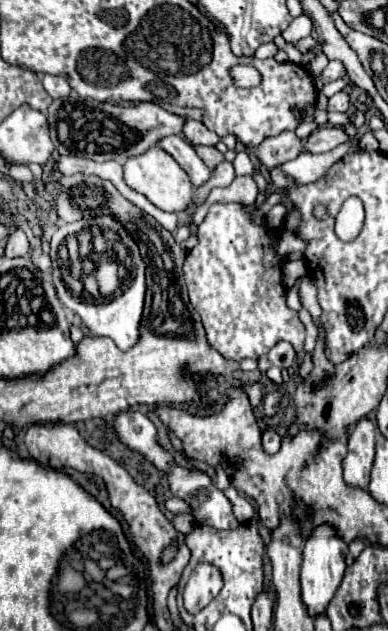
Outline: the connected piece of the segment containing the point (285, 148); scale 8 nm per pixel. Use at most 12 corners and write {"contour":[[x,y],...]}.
{"contour":[[280,132],[256,148],[266,170],[302,154],[294,132]]}

